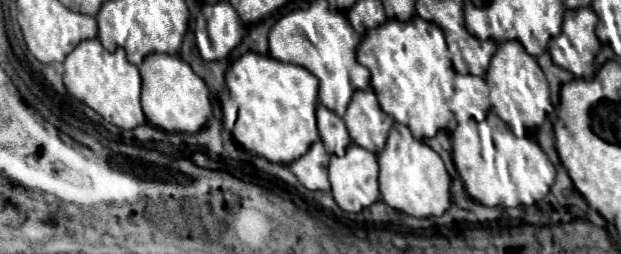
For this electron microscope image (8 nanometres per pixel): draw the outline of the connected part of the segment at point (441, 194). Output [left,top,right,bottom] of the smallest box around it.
[377,124,451,218]

